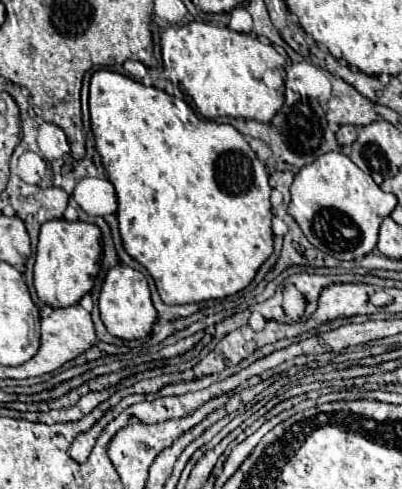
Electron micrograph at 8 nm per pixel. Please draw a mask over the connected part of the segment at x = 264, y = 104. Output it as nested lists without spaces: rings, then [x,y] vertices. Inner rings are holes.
[[[190,21],[178,29],[168,27],[161,34],[160,44],[166,78],[178,81],[179,86],[192,97],[202,117],[244,117],[268,123],[280,111],[284,91],[268,89],[262,81],[262,75],[268,69],[282,69],[282,77],[285,76],[286,61],[272,45],[264,45],[238,31],[230,31],[226,26],[203,21]]]

